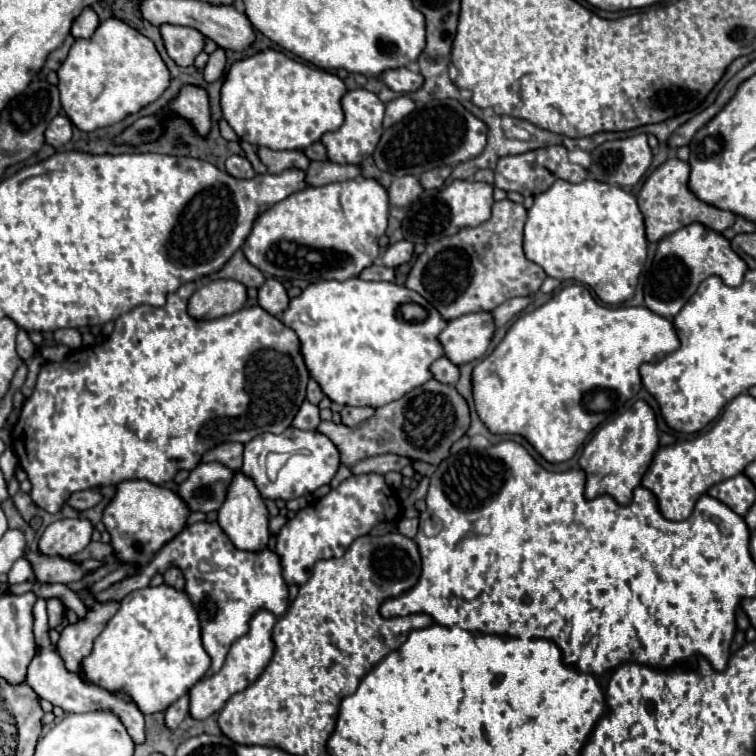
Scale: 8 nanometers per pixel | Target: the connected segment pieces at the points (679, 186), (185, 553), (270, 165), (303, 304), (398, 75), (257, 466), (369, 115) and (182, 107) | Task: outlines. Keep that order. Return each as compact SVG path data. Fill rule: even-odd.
M678 158L666 160L662 166L658 166L644 182L642 190L638 192L638 206L644 214L644 224L646 224L646 236L648 242L658 242L664 236L688 226L688 224L704 224L706 228L712 228L714 232L722 232L734 224L734 214L718 210L714 206L708 206L700 202L686 186L688 182L688 172L690 166Z
M206 520L186 526L172 542L168 542L158 552L158 556L146 568L142 568L128 580L124 578L120 584L102 590L98 594L98 600L122 600L126 594L148 586L154 574L166 572L172 566L182 570L186 580L186 594L200 612L202 644L212 658L212 668L206 676L222 668L230 644L244 636L244 632L248 632L248 620L252 620L256 612L268 610L276 618L282 618L288 610L288 584L284 584L284 574L280 572L280 556L276 556L276 550L264 548L264 552L240 552L238 548L232 548L232 542L228 540L228 536L224 536L220 524ZM208 604L212 604L216 610L210 612L206 608Z
M258 148L258 158L262 160L262 164L268 168L270 174L280 174L288 168L300 168L306 170L310 160L300 152L300 150L292 150L292 152L276 152L270 148Z
M348 278L344 282L338 280L320 280L302 290L300 296L290 300L286 312L282 312L280 320L290 326L300 338L300 352L304 356L304 364L322 392L336 404L342 406L384 406L388 402L398 400L412 388L422 386L432 378L430 364L438 360L444 350L436 340L438 334L446 328L442 316L430 306L420 294L398 286L394 282L366 282L360 278ZM408 302L420 304L426 310L424 320L406 320L400 308Z
M390 68L390 70L382 72L380 78L394 92L414 92L424 82L424 78L420 74L410 72L408 68Z
M290 426L282 434L266 432L264 436L256 436L256 440L250 440L248 444L244 444L242 472L248 474L250 478L254 478L262 498L292 500L292 498L300 498L300 496L312 494L322 484L330 484L332 476L338 470L338 464L340 464L338 450L336 450L336 446L324 434L320 434L318 430L298 430L298 428ZM270 452L292 454L286 460L286 464L282 466L282 470L278 472L278 478L274 482L266 476L266 456Z
M356 88L356 90L348 90L342 100L342 110L344 110L344 124L322 136L322 144L326 146L326 154L330 162L336 164L360 164L364 158L372 156L372 152L376 150L376 144L382 136L382 120L384 120L384 104L380 102L380 98L366 90L366 88Z
M184 86L180 96L172 102L172 108L188 118L200 134L208 134L210 130L210 108L208 108L208 96L202 88L196 86Z

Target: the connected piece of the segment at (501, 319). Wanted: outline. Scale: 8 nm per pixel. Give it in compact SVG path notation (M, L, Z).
M512 298L512 300L506 300L504 304L500 304L498 308L492 310L492 318L494 318L494 324L496 328L508 324L520 310L524 310L528 304L532 302L532 298Z

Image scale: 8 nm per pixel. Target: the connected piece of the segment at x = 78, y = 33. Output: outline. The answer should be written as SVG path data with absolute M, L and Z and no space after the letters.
M84 8L84 12L74 20L72 24L72 36L74 38L88 38L98 28L98 16L92 8Z

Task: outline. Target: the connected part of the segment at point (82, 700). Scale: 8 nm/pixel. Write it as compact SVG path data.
M38 598L36 606L34 606L34 636L36 636L36 646L40 650L40 654L36 654L32 658L32 664L28 664L28 676L26 682L34 688L34 692L40 698L46 698L48 702L52 702L54 706L64 708L66 712L94 712L94 710L110 710L114 712L122 724L126 726L128 734L132 736L132 740L138 744L144 740L144 716L142 712L132 704L126 702L98 686L88 686L78 674L68 672L64 668L64 660L60 660L60 654L56 652L56 648L50 642L50 628L48 628L48 612L46 612L46 600Z

